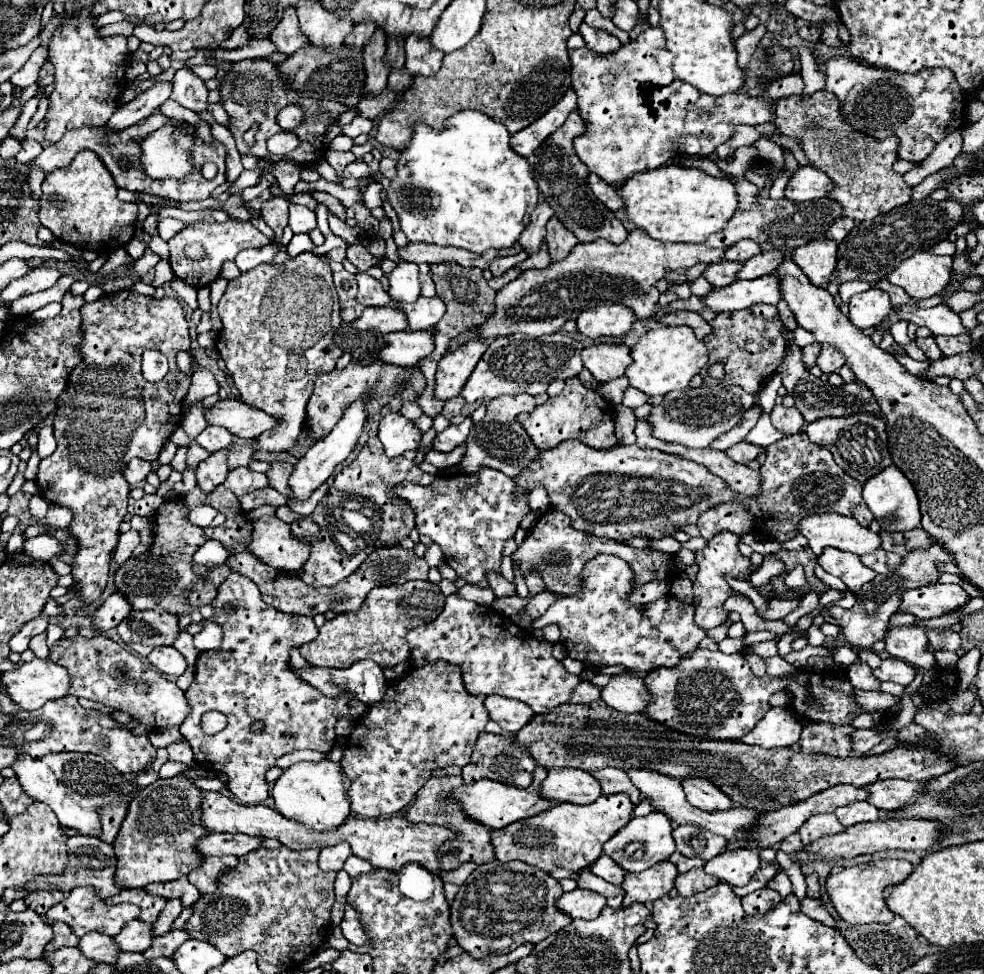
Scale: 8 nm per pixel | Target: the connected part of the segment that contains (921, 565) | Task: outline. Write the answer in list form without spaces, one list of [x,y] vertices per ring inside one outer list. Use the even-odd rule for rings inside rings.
[[[932,541],[928,549],[914,549],[912,553],[908,553],[900,563],[900,569],[894,569],[888,575],[876,575],[874,581],[864,585],[856,595],[854,607],[844,611],[840,606],[832,606],[829,608],[829,613],[838,621],[838,627],[850,645],[854,645],[856,649],[870,649],[876,641],[884,637],[888,629],[888,619],[892,613],[896,613],[902,593],[906,593],[908,589],[918,589],[924,585],[938,583],[940,577],[938,567],[944,563],[954,563],[952,555],[942,545],[936,545],[936,541]]]

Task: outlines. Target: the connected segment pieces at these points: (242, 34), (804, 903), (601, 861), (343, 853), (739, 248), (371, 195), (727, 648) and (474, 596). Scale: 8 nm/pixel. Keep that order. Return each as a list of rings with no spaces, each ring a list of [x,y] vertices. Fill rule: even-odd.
[[[240,25],[240,29],[234,29],[232,31],[232,37],[228,39],[228,41],[224,41],[224,47],[222,49],[236,49],[236,47],[240,47],[240,45],[246,45],[248,43],[248,33],[246,33],[246,29]]]
[[[804,897],[804,899],[800,901],[800,909],[802,909],[804,915],[808,915],[808,917],[814,919],[814,921],[820,921],[820,923],[824,923],[824,925],[828,925],[828,927],[834,927],[834,925],[836,925],[834,919],[828,915],[826,907],[820,903],[820,899],[808,899],[808,897]]]
[[[600,855],[590,871],[612,885],[620,885],[620,881],[624,879],[624,869],[620,869],[620,865],[616,865],[608,855]]]
[[[340,843],[340,845],[334,845],[334,847],[324,847],[320,851],[318,867],[322,871],[334,871],[334,873],[338,873],[348,857],[350,857],[350,845],[348,843]]]
[[[744,239],[744,241],[738,241],[736,245],[728,247],[728,251],[724,253],[724,259],[728,261],[748,261],[750,257],[758,255],[760,253],[760,245],[756,241],[750,241],[750,239]]]
[[[379,182],[372,183],[367,187],[364,194],[364,204],[369,210],[382,206],[381,189],[382,185]]]
[[[726,637],[722,643],[720,643],[720,651],[722,653],[740,653],[740,651],[744,651],[744,637],[740,637],[740,639],[730,639],[730,637]]]
[[[470,583],[460,587],[456,595],[470,599],[470,601],[476,601],[478,605],[490,605],[494,601],[494,593],[490,587],[478,587],[478,585],[470,585]]]

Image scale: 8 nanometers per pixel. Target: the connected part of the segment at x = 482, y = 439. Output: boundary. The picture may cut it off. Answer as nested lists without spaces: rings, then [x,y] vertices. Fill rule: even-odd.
[[[502,395],[492,399],[486,405],[486,417],[480,423],[472,425],[472,433],[466,441],[468,451],[464,461],[458,465],[458,473],[476,473],[476,469],[492,467],[506,473],[508,477],[516,477],[522,469],[526,469],[540,451],[536,445],[532,445],[528,433],[524,433],[516,421],[516,415],[522,411],[534,411],[534,407],[536,403],[532,395]]]

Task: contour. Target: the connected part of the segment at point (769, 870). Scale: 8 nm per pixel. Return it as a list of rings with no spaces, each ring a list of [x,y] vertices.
[[[760,849],[758,851],[758,855],[760,855],[760,869],[754,873],[754,879],[746,885],[746,887],[732,887],[732,891],[734,891],[734,895],[738,895],[740,899],[744,897],[744,895],[748,895],[748,893],[752,893],[752,891],[758,891],[758,889],[762,889],[762,887],[766,887],[768,885],[768,881],[778,873],[778,863],[776,863],[776,851],[774,849]]]

